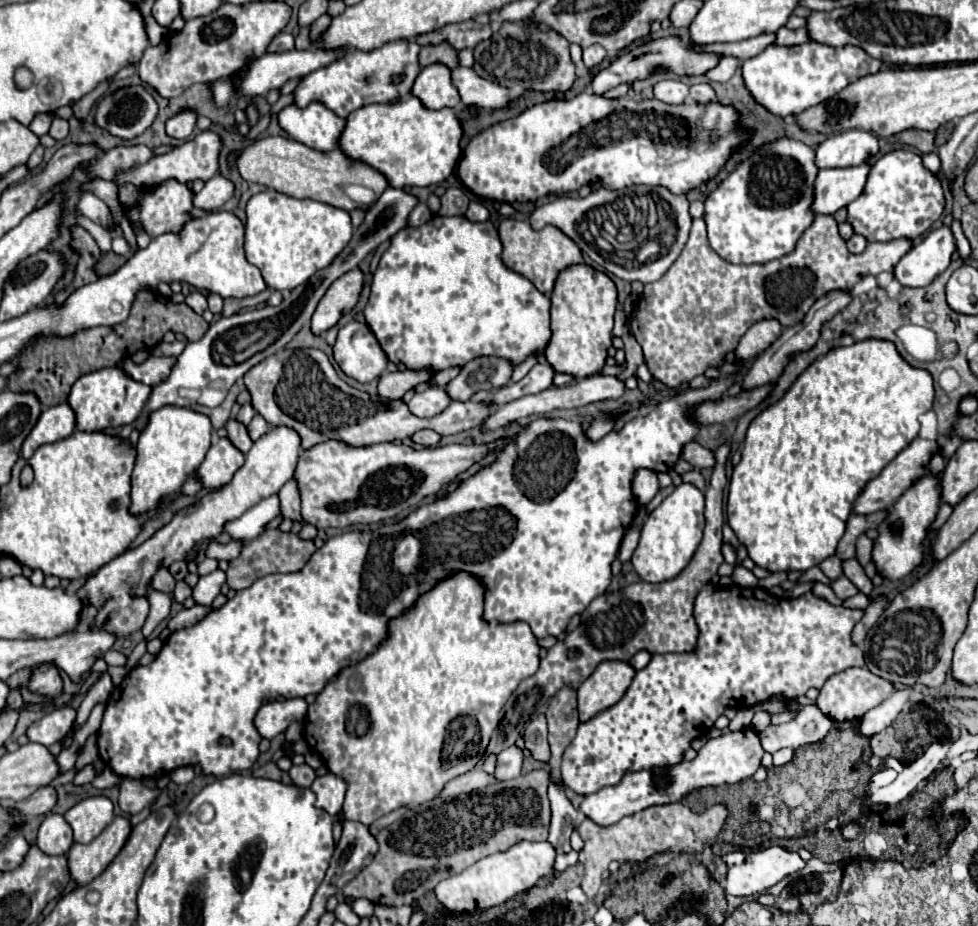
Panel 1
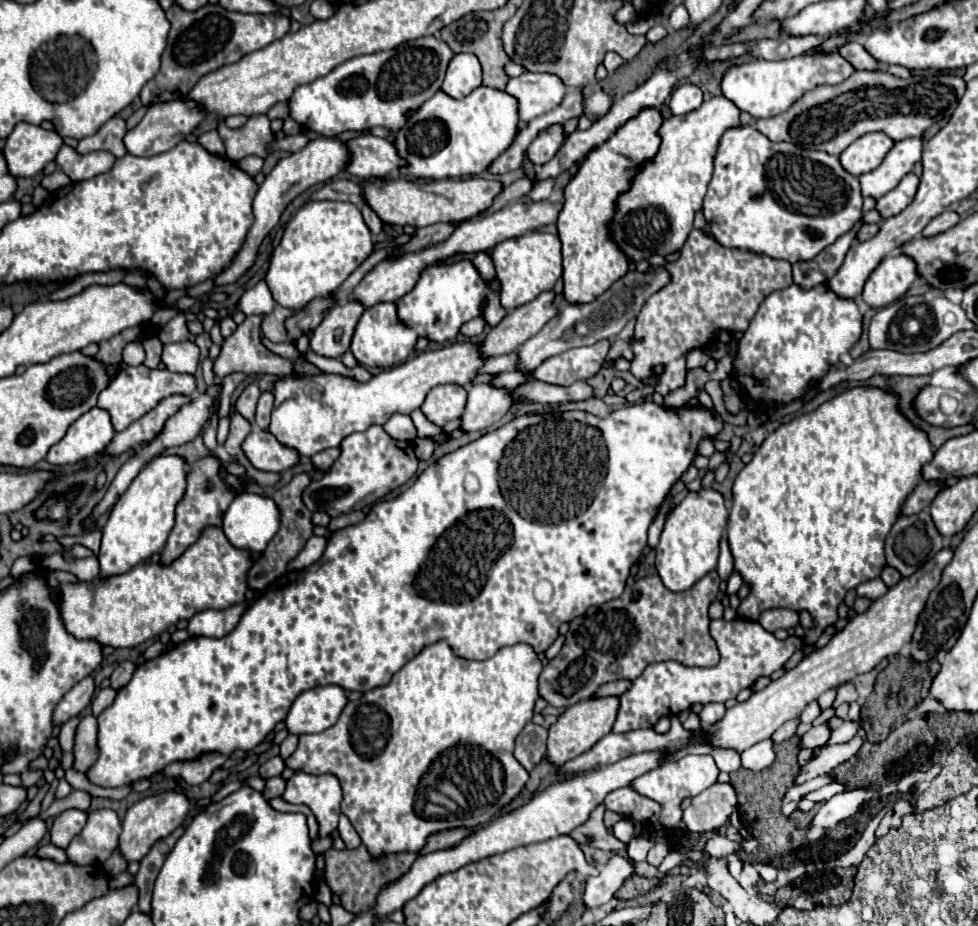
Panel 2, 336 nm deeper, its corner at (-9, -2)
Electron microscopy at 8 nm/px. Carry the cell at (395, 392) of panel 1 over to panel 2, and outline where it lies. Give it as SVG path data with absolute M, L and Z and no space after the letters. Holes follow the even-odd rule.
M543 292L535 300L509 310L509 314L481 340L481 352L493 358L517 350L557 314L561 298L563 296L553 292Z

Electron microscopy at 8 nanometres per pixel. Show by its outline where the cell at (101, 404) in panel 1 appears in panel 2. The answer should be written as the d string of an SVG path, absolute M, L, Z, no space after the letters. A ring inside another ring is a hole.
M125 366L115 380L99 394L97 406L107 410L113 422L115 432L123 432L131 422L143 418L149 410L153 410L163 398L181 394L181 396L191 396L195 392L195 376L191 374L175 374L169 370L149 370L147 366Z

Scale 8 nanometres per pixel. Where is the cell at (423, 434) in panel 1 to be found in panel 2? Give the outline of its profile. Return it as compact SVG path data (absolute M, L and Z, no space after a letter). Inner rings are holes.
M477 384L469 388L465 412L461 416L463 432L485 430L497 422L511 408L511 396L507 388L493 388L489 384Z

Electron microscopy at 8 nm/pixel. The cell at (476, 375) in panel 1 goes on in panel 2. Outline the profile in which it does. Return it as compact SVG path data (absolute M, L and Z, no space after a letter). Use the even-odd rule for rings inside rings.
M655 268L649 274L641 274L635 270L635 272L627 272L605 294L601 294L597 300L589 304L569 304L569 302L561 304L557 316L551 318L541 328L541 332L537 332L517 350L517 372L521 372L523 376L531 376L531 372L549 356L557 356L569 348L591 346L605 338L613 340L625 328L625 324L639 314L643 302L659 288L663 288L667 282L669 282L669 274L665 268Z

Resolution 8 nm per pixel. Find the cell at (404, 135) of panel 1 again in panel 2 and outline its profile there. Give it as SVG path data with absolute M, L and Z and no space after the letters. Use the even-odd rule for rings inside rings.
M479 86L461 100L453 100L439 90L419 110L407 114L407 122L401 130L395 132L393 144L397 148L397 154L405 160L405 164L399 168L401 174L411 174L413 178L423 180L465 178L465 176L477 176L483 170L487 170L487 166L511 146L515 134L517 134L517 100L507 92Z

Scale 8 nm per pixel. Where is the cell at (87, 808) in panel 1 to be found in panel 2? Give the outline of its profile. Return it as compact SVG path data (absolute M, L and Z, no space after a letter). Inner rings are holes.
M109 808L87 812L87 824L67 846L67 856L75 864L103 864L117 848L121 822Z

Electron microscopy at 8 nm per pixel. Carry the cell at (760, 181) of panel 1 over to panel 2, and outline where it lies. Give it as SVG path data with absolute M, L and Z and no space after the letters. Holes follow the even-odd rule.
M737 126L737 128L729 128L717 146L717 154L715 154L715 172L713 178L709 182L709 190L703 202L703 214L707 218L707 228L711 232L711 236L725 248L737 248L737 250L747 250L759 256L769 256L769 258L777 258L777 260L789 260L793 262L803 262L803 260L813 260L813 256L817 256L823 248L827 248L829 244L833 244L833 240L837 240L839 236L843 236L845 232L849 232L849 228L853 228L853 224L857 224L863 216L861 210L863 204L863 196L861 196L861 188L859 188L859 180L845 172L845 168L839 164L837 156L829 156L827 152L819 152L819 150L807 150L807 148L797 148L795 144L785 144L785 142L771 142L767 136L763 136L761 132L757 132L755 126Z

